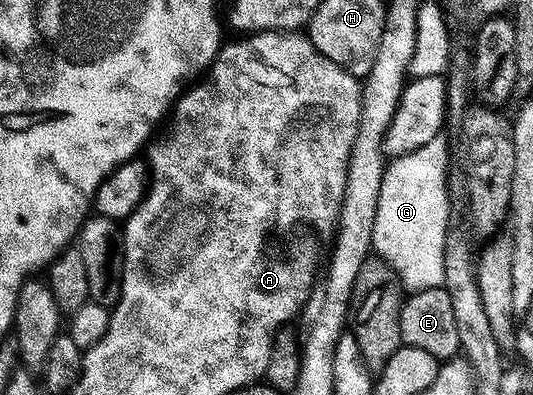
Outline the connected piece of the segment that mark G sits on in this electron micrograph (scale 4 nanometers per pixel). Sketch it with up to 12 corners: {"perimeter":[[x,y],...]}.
{"perimeter":[[449,153],[388,166],[373,246],[406,290],[442,288]]}

